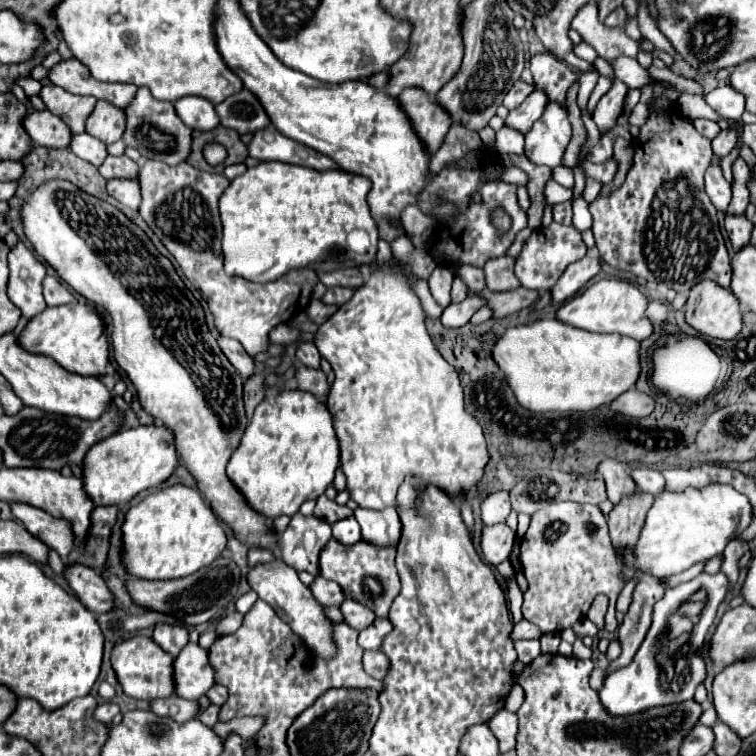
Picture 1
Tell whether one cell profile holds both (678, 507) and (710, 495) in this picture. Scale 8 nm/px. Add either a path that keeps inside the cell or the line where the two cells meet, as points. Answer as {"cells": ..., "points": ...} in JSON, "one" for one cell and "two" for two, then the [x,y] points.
{"cells":"one","points":[[701,504]]}

